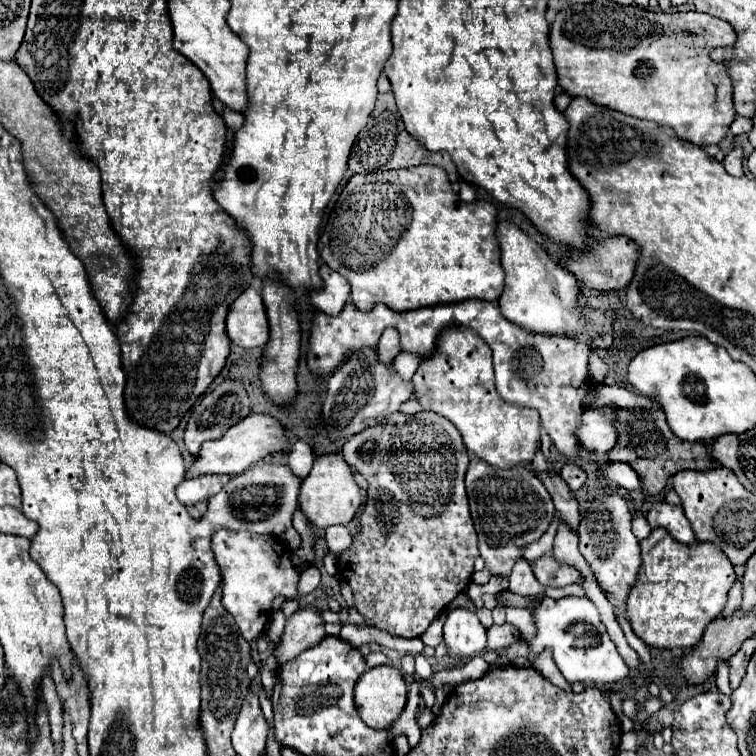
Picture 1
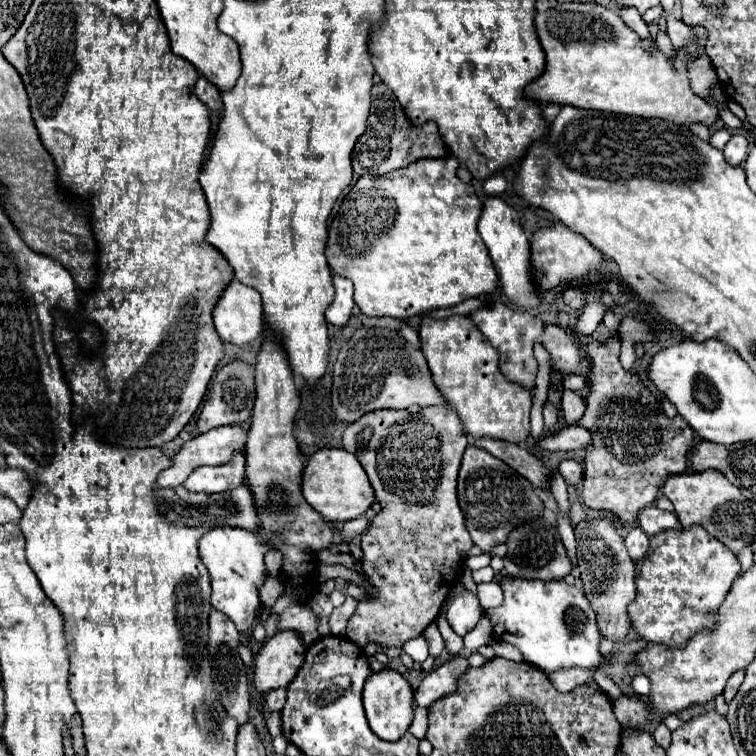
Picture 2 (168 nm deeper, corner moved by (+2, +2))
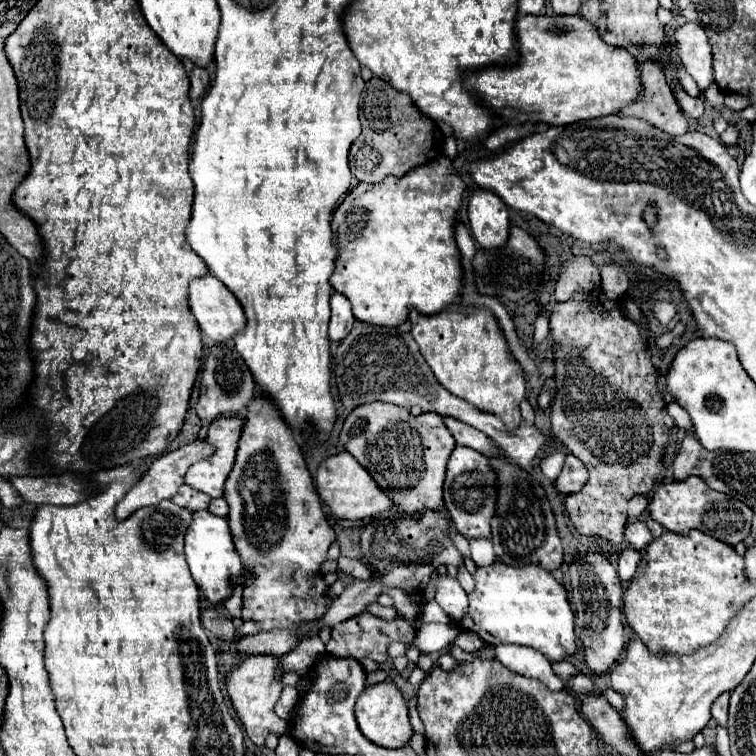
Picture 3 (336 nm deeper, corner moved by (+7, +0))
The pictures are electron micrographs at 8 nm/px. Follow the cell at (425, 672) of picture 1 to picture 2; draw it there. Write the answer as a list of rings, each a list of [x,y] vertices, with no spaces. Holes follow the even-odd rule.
[[[419,635],[419,637],[415,637],[415,639],[409,639],[409,641],[403,645],[403,651],[405,651],[407,655],[411,655],[413,661],[423,663],[423,661],[427,659],[427,655],[429,655],[427,639],[425,639],[423,635]]]

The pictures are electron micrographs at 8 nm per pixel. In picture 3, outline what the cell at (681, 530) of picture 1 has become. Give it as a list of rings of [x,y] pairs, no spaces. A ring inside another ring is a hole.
[[[644,521],[628,523],[628,525],[626,525],[626,531],[624,531],[624,537],[626,537],[626,543],[632,545],[634,549],[638,549],[638,551],[644,551],[646,545],[654,539]]]

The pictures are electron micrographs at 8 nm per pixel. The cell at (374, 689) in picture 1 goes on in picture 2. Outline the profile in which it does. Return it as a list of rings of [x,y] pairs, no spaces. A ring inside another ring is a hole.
[[[383,669],[379,673],[373,673],[365,681],[363,705],[371,731],[385,741],[401,739],[413,721],[413,689],[409,687],[407,679],[393,669]]]

